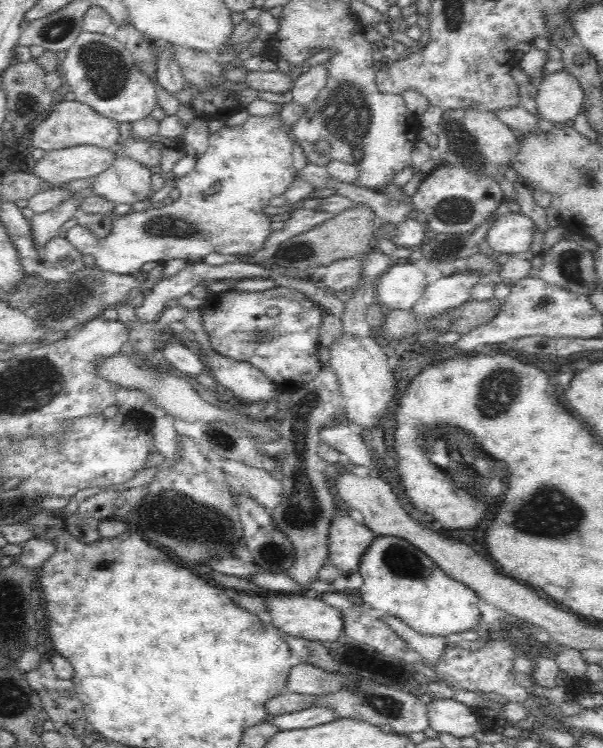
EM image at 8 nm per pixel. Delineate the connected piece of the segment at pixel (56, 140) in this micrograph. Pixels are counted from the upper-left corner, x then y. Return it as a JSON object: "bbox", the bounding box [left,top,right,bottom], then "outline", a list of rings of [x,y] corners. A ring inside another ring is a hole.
{"bbox":[30,100,120,152],"outline":[[[63,100],[50,108],[50,114],[42,122],[32,128],[30,136],[32,148],[42,148],[45,152],[56,149],[66,149],[82,144],[113,148],[120,137],[119,122],[113,118],[106,118],[94,108],[78,101]]]}

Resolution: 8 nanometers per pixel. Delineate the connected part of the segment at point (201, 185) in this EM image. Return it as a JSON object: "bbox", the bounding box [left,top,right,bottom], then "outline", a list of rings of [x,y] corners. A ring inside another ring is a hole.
{"bbox":[67,114,297,276],"outline":[[[277,114],[263,117],[249,115],[242,125],[224,125],[219,131],[209,133],[208,148],[197,158],[194,171],[176,180],[175,188],[180,192],[177,202],[158,209],[149,206],[139,212],[114,216],[106,236],[95,236],[90,229],[77,224],[68,232],[67,240],[82,256],[92,256],[98,269],[127,276],[142,268],[146,262],[166,263],[172,258],[184,258],[189,263],[196,263],[210,252],[227,256],[262,249],[271,234],[269,217],[262,214],[262,209],[269,206],[271,198],[289,189],[297,174],[293,164],[292,141],[284,128]],[[212,186],[219,186],[216,194],[204,196],[204,191]]]}

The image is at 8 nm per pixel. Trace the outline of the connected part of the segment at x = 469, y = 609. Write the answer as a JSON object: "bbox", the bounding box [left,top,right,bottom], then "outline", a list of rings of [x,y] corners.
{"bbox":[358,537,482,638],"outline":[[[376,537],[371,547],[363,554],[359,573],[363,578],[363,585],[358,591],[361,593],[361,603],[370,604],[372,608],[400,619],[418,634],[446,638],[450,634],[474,631],[482,622],[477,594],[464,583],[447,575],[428,555],[404,539]]]}

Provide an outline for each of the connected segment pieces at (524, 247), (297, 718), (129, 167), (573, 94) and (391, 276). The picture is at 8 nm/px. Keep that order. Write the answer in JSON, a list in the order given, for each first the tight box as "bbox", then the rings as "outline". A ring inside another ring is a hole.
[{"bbox":[488,214,535,256],"outline":[[[504,214],[494,219],[488,229],[489,251],[510,256],[523,254],[532,246],[535,228],[534,221],[524,214]]]},{"bbox":[269,707,335,731],"outline":[[[308,707],[298,712],[270,718],[269,723],[277,731],[286,731],[311,728],[334,720],[335,714],[330,709],[326,709],[326,707]]]},{"bbox":[93,154,154,205],"outline":[[[118,154],[112,166],[95,177],[93,194],[106,198],[114,205],[134,205],[148,198],[153,174],[154,169]]]},{"bbox":[535,71,584,125],"outline":[[[568,71],[544,78],[535,90],[536,111],[540,118],[568,125],[582,112],[584,93],[578,79]]]},{"bbox":[375,261,428,311],"outline":[[[414,261],[392,265],[377,282],[375,301],[384,311],[408,310],[424,294],[428,284]]]}]

